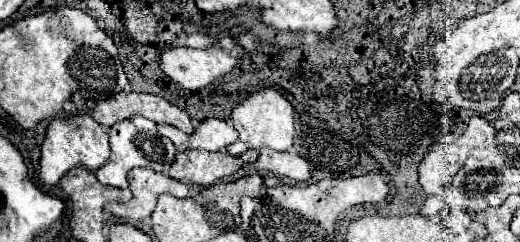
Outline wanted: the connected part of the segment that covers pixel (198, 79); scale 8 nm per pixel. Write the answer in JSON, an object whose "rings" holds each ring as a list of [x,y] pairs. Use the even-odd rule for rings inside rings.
{"rings":[[[223,36],[221,40],[217,40],[213,46],[209,48],[173,48],[173,46],[165,46],[159,52],[159,68],[179,86],[187,88],[187,90],[201,90],[203,86],[211,84],[213,80],[219,80],[221,76],[229,74],[239,60],[245,56],[243,48],[231,38],[231,36]]]}

